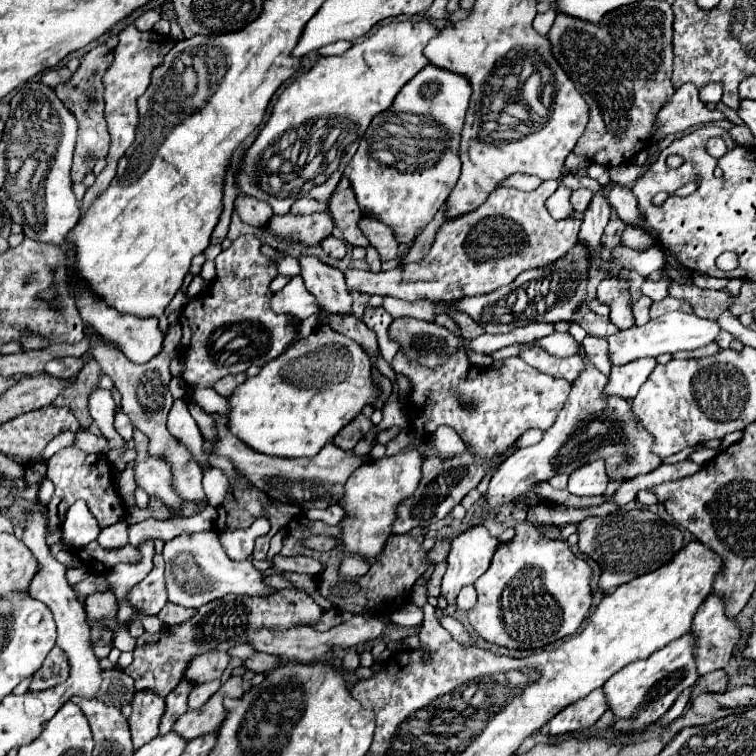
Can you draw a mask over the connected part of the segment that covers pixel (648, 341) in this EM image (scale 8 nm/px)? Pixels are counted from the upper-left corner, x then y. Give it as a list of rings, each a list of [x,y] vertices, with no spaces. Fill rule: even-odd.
[[[672,311],[664,313],[652,321],[648,321],[642,327],[630,327],[624,331],[618,331],[616,335],[608,337],[608,357],[612,365],[626,365],[630,361],[642,359],[642,357],[658,357],[662,353],[674,353],[674,351],[692,351],[698,347],[704,347],[712,343],[720,333],[720,327],[716,321],[700,319],[696,315]]]

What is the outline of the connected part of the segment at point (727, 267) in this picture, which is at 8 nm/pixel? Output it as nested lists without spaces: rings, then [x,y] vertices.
[[[724,252],[716,259],[716,266],[724,272],[734,270],[738,266],[738,258],[735,253]]]

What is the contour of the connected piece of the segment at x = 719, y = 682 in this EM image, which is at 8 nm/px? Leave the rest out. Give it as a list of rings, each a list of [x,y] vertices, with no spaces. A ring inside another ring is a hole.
[[[722,669],[714,671],[714,673],[708,673],[708,675],[702,675],[694,683],[694,691],[692,691],[692,697],[690,697],[688,705],[692,705],[692,701],[700,693],[722,693],[722,691],[726,691],[726,687],[728,687],[728,677],[726,677],[726,673]]]

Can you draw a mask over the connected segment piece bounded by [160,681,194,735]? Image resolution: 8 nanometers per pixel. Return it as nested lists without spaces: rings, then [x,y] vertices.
[[[180,681],[178,687],[164,699],[166,701],[166,711],[164,711],[162,721],[160,721],[160,735],[168,733],[174,725],[174,721],[188,711],[186,701],[188,701],[188,693],[192,691],[192,687],[194,685],[188,683],[188,681]]]

